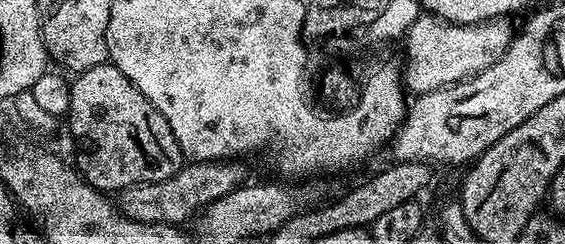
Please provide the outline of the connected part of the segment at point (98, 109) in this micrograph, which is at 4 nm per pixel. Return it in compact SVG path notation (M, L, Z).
M106 62L99 66L91 66L85 72L78 72L71 80L71 106L67 113L67 121L69 120L69 132L73 135L73 140L77 143L77 148L81 153L75 161L76 167L79 169L83 179L92 186L106 194L120 193L123 188L130 188L136 184L146 184L147 182L163 182L167 178L171 178L178 170L183 167L183 153L179 142L175 138L175 134L171 130L171 126L167 126L167 118L163 118L163 114L159 114L159 110L155 110L153 103L146 98L137 87L130 82L120 70L117 69L112 62Z

